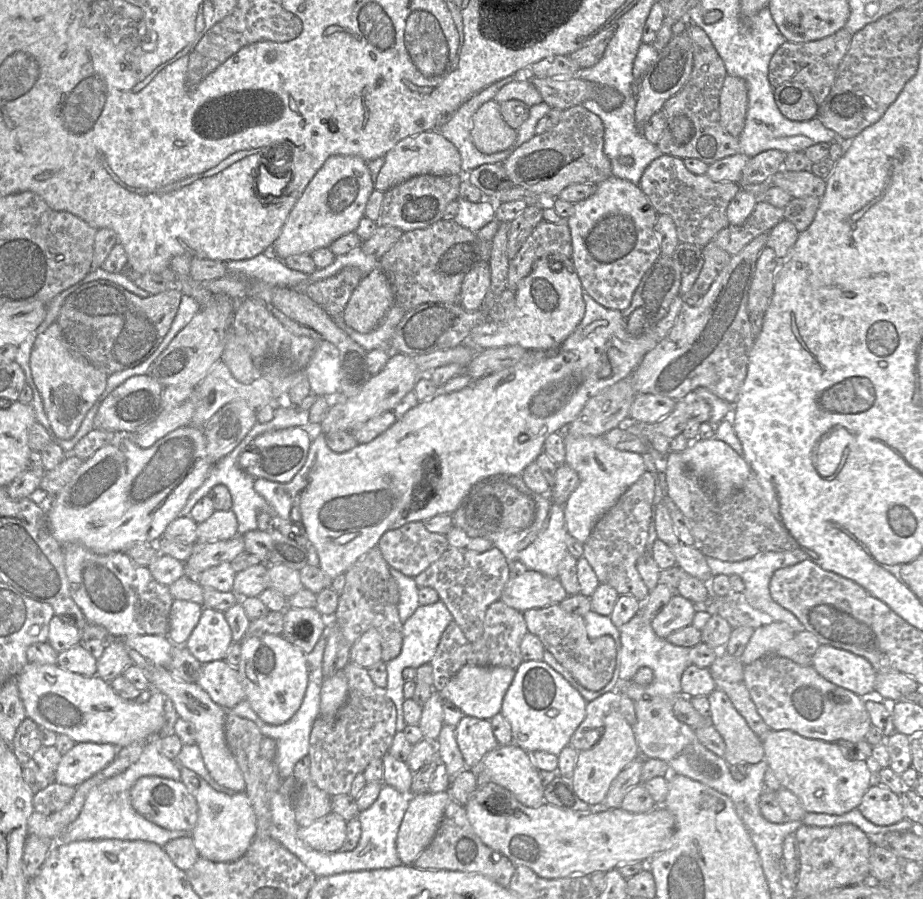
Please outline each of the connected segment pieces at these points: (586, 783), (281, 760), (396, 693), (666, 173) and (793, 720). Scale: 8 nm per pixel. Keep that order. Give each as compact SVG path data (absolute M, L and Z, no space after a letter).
M610 712L604 718L604 728L600 740L592 748L579 751L572 784L578 797L592 808L603 805L613 780L640 755L634 726L618 712Z
M326 627L325 632L316 643L314 649L305 654L308 668L308 685L303 702L296 714L286 723L281 725L270 725L264 722L251 708L247 700L243 700L236 706L227 710L227 714L239 716L254 722L260 729L264 737L272 738L277 743L277 753L274 762L277 766L278 773L282 779L293 775L296 763L309 753L310 734L315 720L320 716L320 694L324 680L322 667L323 656L326 648Z
M439 600L431 605L419 605L414 614L403 625L403 645L400 654L393 660L386 663L387 669L387 696L393 701L396 706L397 720L396 733L403 732L407 726L404 720L403 703L404 698L404 683L402 672L407 667L418 669L424 664L429 664L436 653L437 646L441 636L454 618L449 612L445 604Z
M665 154L646 167L639 187L659 215L667 214L672 218L679 243L699 247L713 241L717 233L729 225L726 210L741 189L738 183L715 182L706 174L695 175L685 167L683 159Z
M766 655L744 667L750 696L771 730L792 730L826 742L859 742L872 726L865 699L822 677L812 665L802 666L778 655Z

